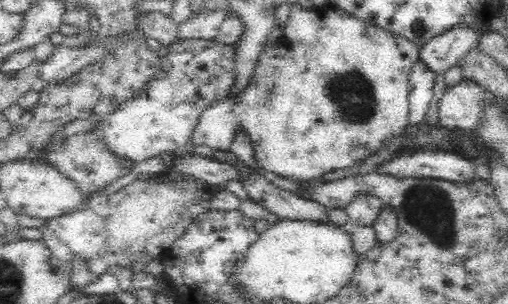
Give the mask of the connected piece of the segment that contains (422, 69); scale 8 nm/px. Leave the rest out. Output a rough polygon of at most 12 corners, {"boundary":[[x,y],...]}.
{"boundary":[[421,61],[409,76],[407,125],[428,113],[436,79]]}

